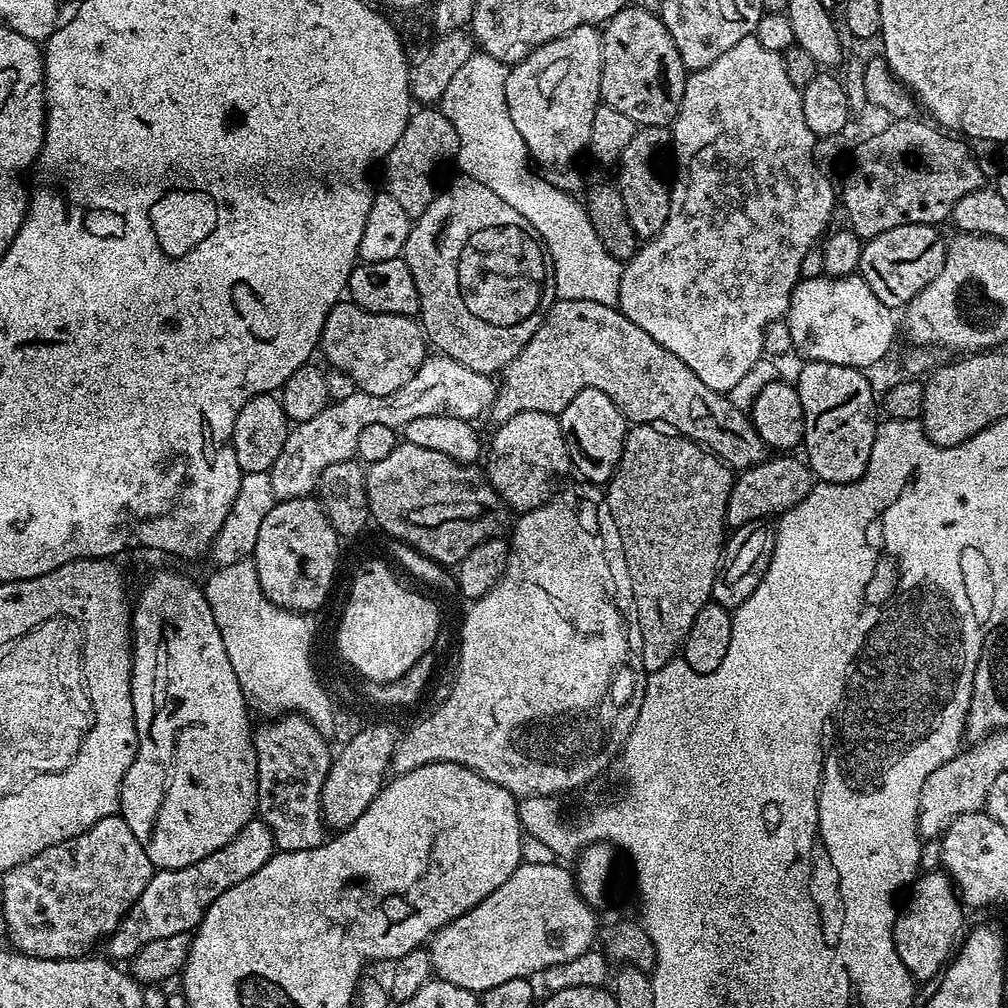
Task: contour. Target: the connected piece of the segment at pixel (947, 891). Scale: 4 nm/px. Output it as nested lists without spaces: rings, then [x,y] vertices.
[[[943,870],[917,875],[907,889],[907,896],[908,901],[905,904],[903,901],[902,907],[897,911],[892,937],[898,950],[898,958],[902,958],[908,972],[912,974],[912,979],[923,982],[932,975],[935,977],[949,963],[961,935],[960,927],[964,924],[966,908],[951,876]]]

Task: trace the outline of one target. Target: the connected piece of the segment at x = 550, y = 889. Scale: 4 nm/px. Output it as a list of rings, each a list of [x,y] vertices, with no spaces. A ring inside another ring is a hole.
[[[522,862],[474,910],[454,918],[446,926],[439,928],[430,941],[430,955],[433,973],[446,982],[454,982],[454,986],[462,986],[466,990],[483,994],[490,986],[498,986],[502,982],[510,982],[510,978],[535,977],[550,966],[558,966],[562,962],[570,962],[570,958],[578,958],[593,947],[592,939],[596,936],[596,916],[593,905],[584,900],[583,894],[576,888],[576,877],[571,871],[563,868],[563,863],[527,864]]]

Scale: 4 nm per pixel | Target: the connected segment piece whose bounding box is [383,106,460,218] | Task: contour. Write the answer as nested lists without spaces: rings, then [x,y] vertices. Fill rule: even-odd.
[[[424,106],[413,111],[406,122],[406,130],[402,130],[402,138],[394,142],[383,165],[385,166],[383,187],[394,198],[398,198],[402,210],[406,210],[409,218],[419,218],[426,210],[426,206],[430,206],[430,202],[436,197],[438,191],[436,167],[447,156],[449,159],[459,146],[458,134],[450,118],[441,114],[439,107]]]

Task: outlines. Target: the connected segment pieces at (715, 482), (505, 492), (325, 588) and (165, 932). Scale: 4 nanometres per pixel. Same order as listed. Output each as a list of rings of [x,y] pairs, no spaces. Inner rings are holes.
[[[632,424],[624,433],[624,449],[620,455],[616,473],[606,485],[606,495],[612,499],[612,513],[616,515],[616,520],[620,520],[620,528],[624,532],[622,546],[628,556],[628,564],[631,565],[628,573],[632,579],[634,624],[635,627],[636,624],[640,627],[640,636],[638,632],[638,651],[640,660],[644,663],[645,673],[653,672],[662,666],[666,666],[666,662],[673,659],[681,651],[686,634],[690,634],[690,626],[698,615],[698,610],[702,610],[702,606],[712,600],[712,587],[714,586],[716,570],[720,567],[722,553],[726,548],[726,506],[730,498],[733,479],[733,469],[729,468],[723,460],[719,460],[716,455],[694,440],[686,440],[683,436],[669,434],[667,431],[650,424]]]
[[[526,410],[514,414],[499,425],[500,428],[492,436],[492,441],[486,444],[486,460],[488,468],[486,477],[489,484],[504,501],[509,509],[516,508],[517,513],[529,512],[542,506],[557,491],[560,479],[570,472],[570,461],[566,450],[566,438],[562,438],[562,426],[553,413]]]
[[[300,496],[297,500],[281,500],[275,504],[270,510],[270,514],[266,514],[266,518],[262,518],[262,526],[258,530],[258,542],[254,546],[250,559],[256,564],[258,570],[258,582],[262,586],[262,590],[266,594],[266,598],[270,598],[270,602],[280,604],[290,611],[301,613],[315,613],[315,608],[320,608],[328,600],[328,595],[332,592],[332,583],[336,580],[336,559],[340,556],[341,541],[336,535],[336,531],[332,529],[332,524],[328,520],[328,515],[324,512],[324,508],[320,505],[319,499],[312,496]]]
[[[253,818],[246,822],[246,826],[242,826],[242,830],[238,830],[238,834],[234,834],[234,838],[230,838],[230,842],[226,842],[226,846],[214,850],[214,854],[206,854],[206,858],[190,866],[153,871],[150,882],[146,882],[146,890],[142,890],[138,902],[134,902],[134,906],[124,915],[122,923],[107,937],[107,955],[113,961],[128,962],[147,943],[174,934],[191,933],[202,922],[214,898],[226,894],[230,886],[238,886],[238,882],[262,870],[262,866],[266,866],[266,862],[276,851],[270,826],[266,826],[266,822],[259,818]]]

